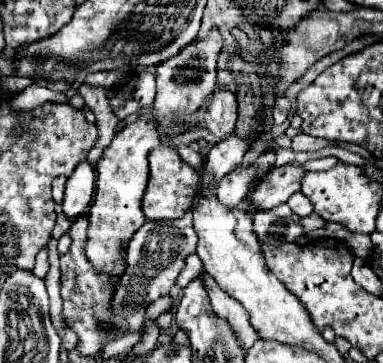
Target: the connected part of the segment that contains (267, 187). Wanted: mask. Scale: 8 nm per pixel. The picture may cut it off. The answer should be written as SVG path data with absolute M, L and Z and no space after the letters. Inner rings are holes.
M285 164L273 168L257 186L251 202L257 210L269 210L287 202L295 192L299 192L299 182L305 176L305 168L299 164Z

